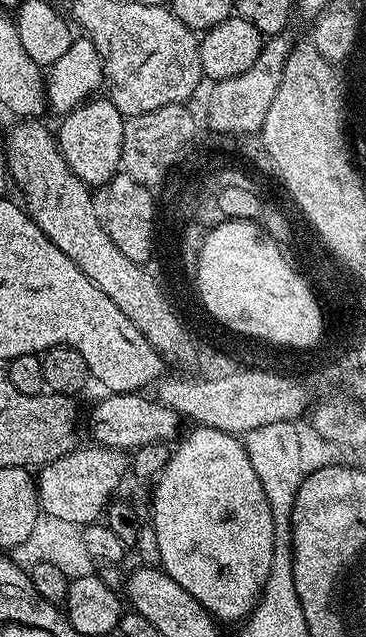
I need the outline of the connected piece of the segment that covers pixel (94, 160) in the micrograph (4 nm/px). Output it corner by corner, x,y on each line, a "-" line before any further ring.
95,96
90,100
70,110
68,114
62,115
63,122
57,129
57,141
59,143
59,151
65,156
65,160
69,164
69,168
73,168
73,172
81,181
87,183
91,188
102,188
115,174
120,173
121,163
123,160
123,123
125,115
111,103
110,98
106,96

